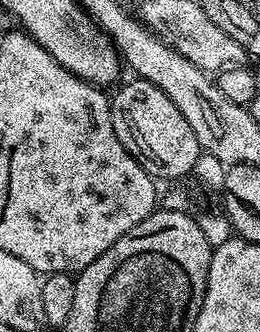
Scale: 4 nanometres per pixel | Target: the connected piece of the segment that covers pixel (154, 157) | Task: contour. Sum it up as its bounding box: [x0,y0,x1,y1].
[109,79,203,182]

